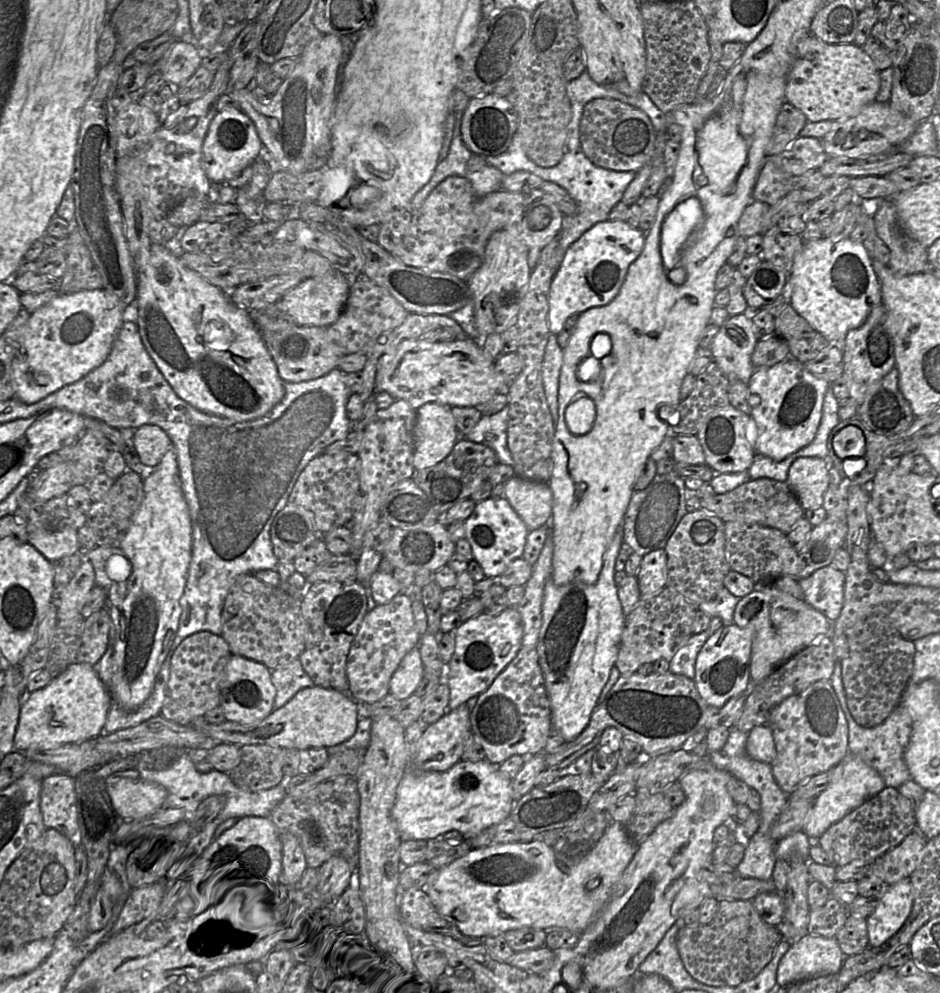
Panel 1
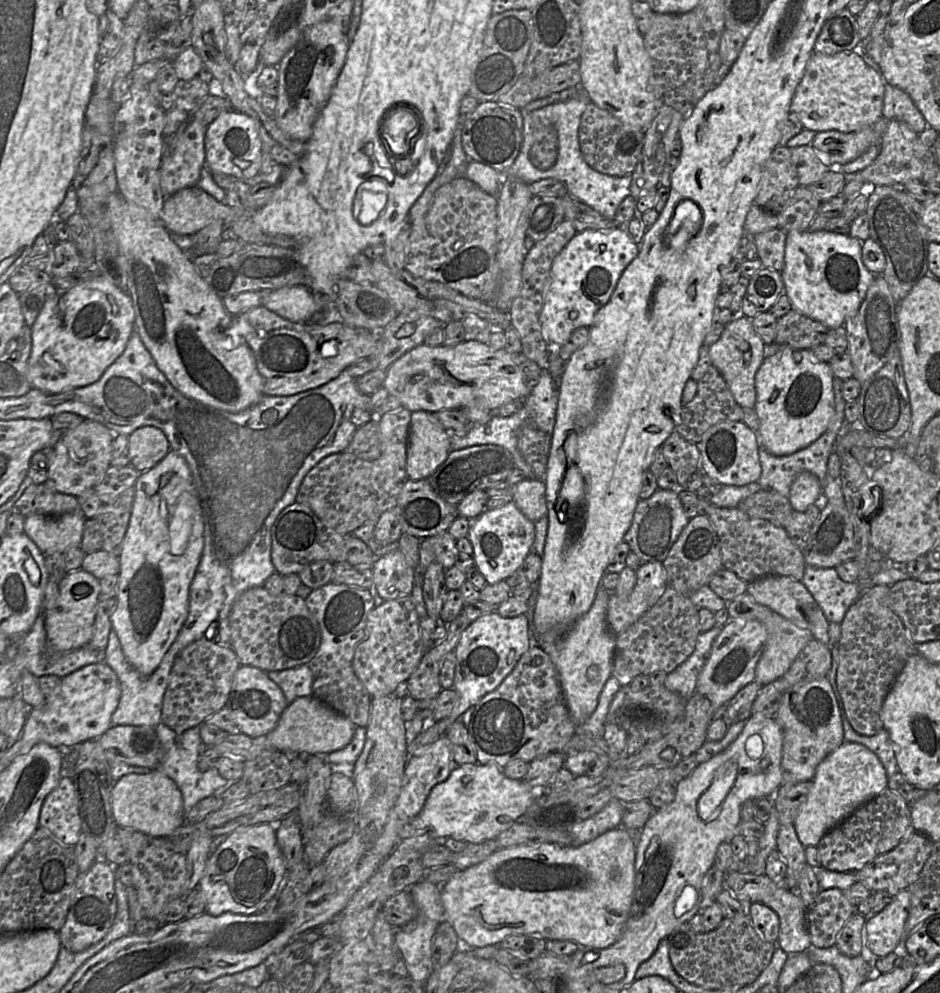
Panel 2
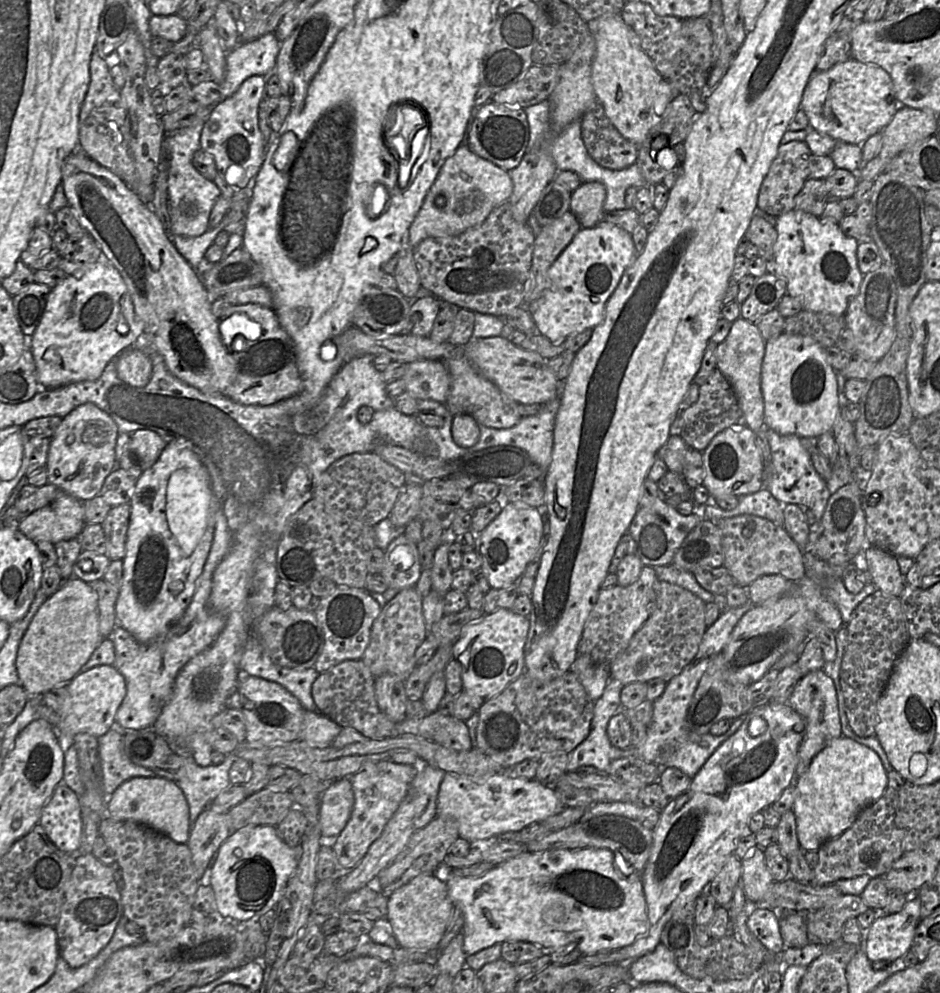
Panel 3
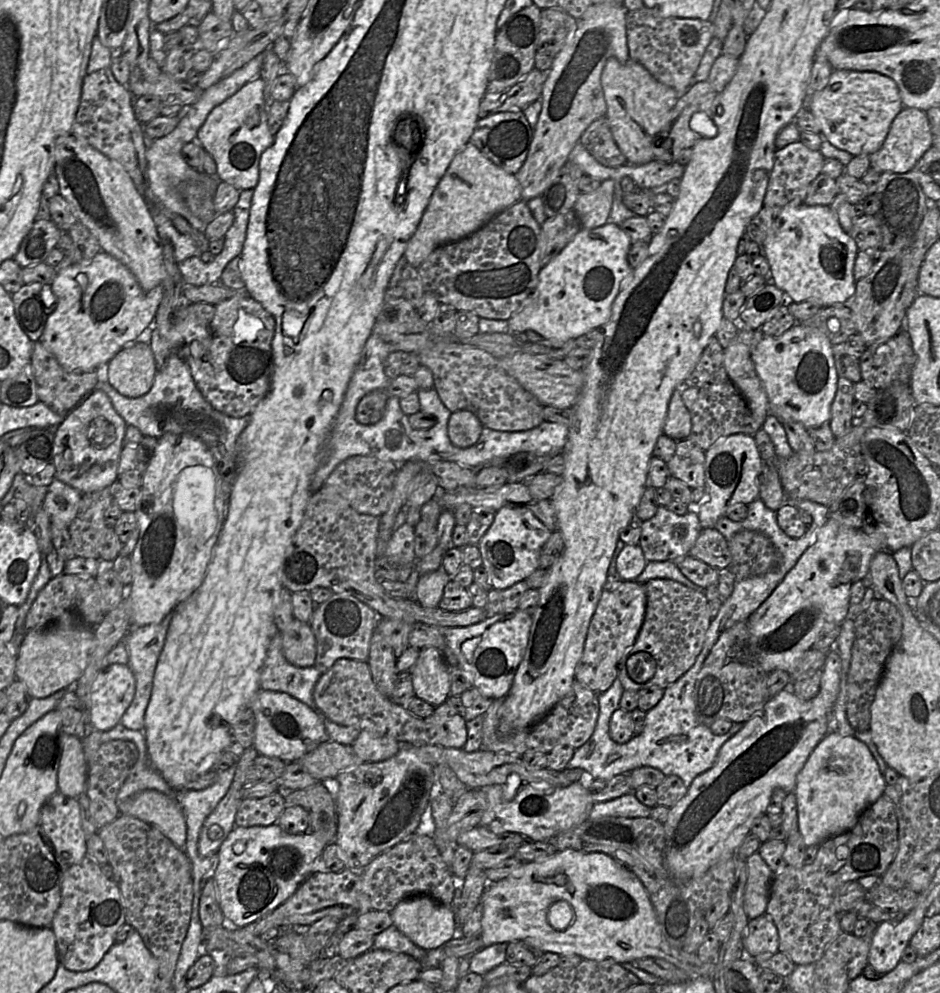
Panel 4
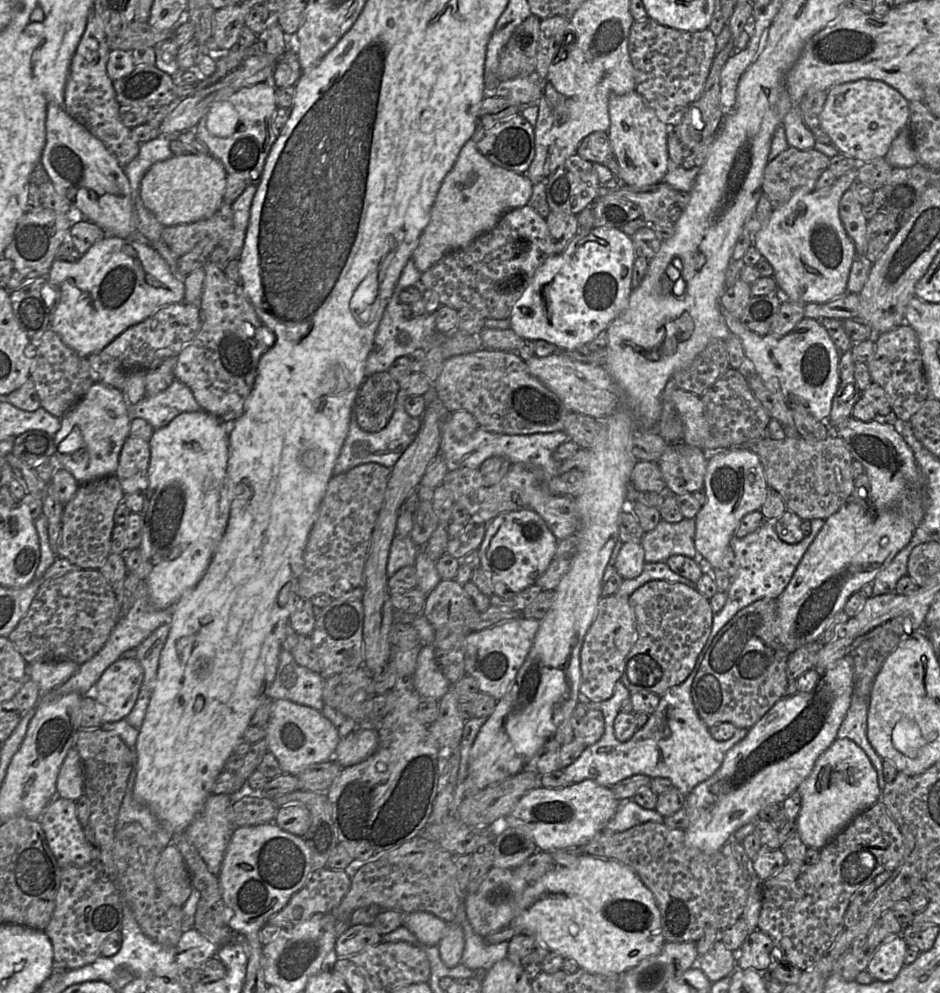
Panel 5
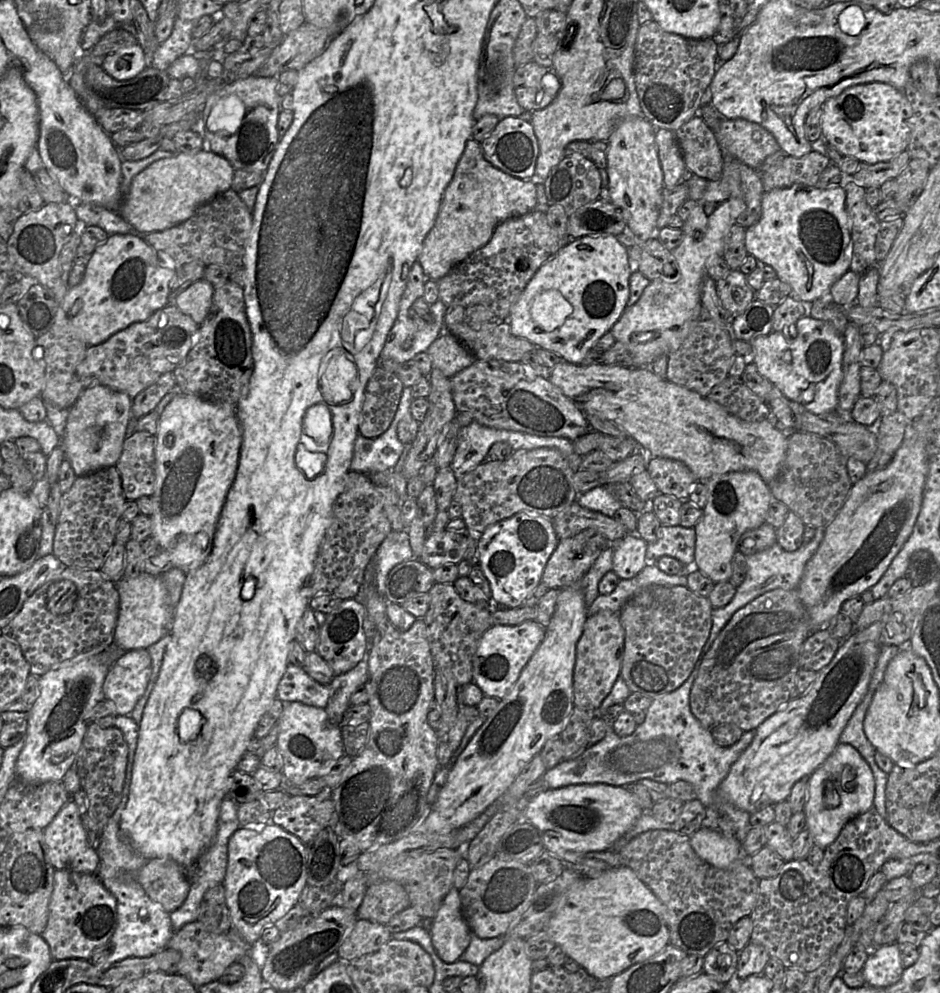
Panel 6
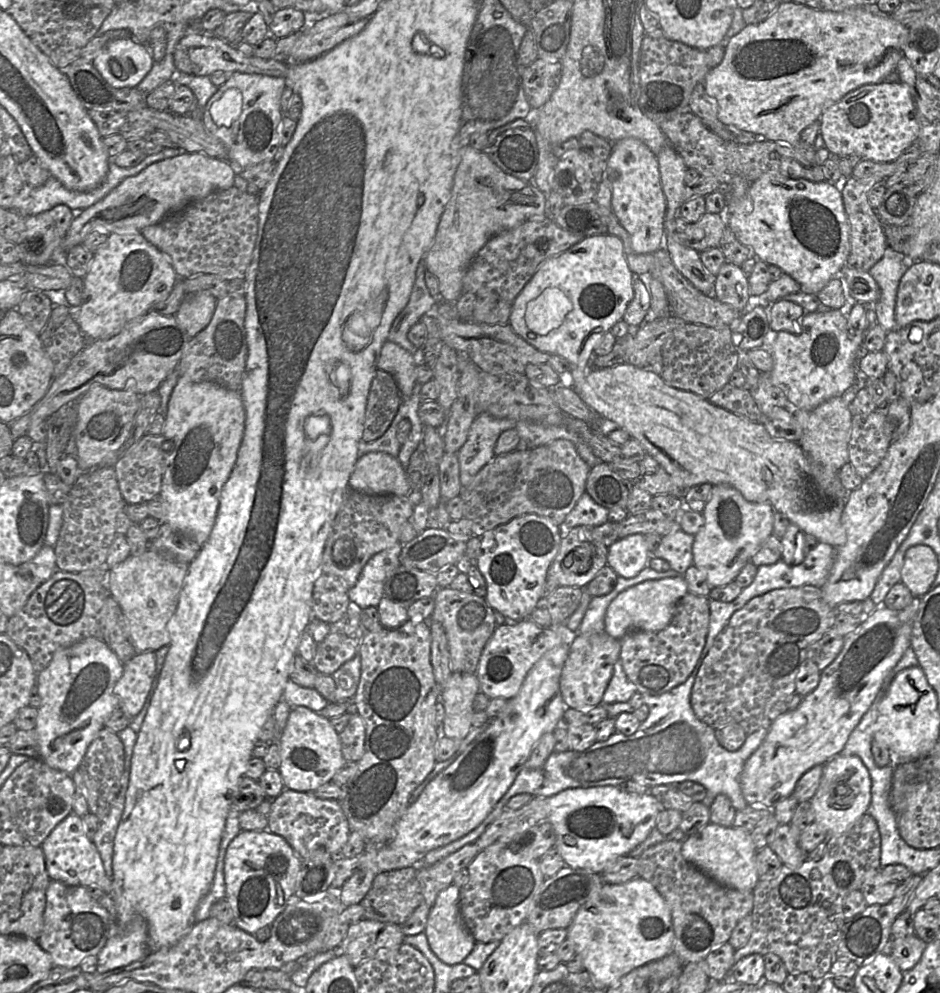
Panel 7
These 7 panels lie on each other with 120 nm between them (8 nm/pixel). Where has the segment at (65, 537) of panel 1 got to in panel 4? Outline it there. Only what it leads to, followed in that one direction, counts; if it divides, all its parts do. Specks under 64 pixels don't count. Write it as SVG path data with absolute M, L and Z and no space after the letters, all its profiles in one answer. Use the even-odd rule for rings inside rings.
M55 478L48 486L43 509L54 520L62 521L67 527L76 517L82 493L63 481Z

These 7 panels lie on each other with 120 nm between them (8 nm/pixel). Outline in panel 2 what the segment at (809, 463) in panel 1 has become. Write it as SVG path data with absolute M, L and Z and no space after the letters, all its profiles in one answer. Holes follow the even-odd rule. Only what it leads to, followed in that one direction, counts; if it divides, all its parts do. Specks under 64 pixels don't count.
M809 471L799 473L791 485L789 494L793 510L805 512L820 499L824 499L824 496L818 477Z

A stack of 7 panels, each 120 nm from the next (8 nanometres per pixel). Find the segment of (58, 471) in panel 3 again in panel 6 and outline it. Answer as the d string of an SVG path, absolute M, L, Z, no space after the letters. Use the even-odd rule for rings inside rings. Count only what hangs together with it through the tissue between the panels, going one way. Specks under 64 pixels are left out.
M92 385L84 389L69 409L60 445L76 476L116 465L127 438L127 428L132 417L132 400L124 392L102 385Z

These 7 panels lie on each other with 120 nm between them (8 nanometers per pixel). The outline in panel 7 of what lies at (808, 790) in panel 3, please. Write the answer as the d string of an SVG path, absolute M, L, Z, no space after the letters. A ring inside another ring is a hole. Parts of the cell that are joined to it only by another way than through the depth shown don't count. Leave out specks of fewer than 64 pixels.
M837 755L825 763L820 785L810 802L815 813L815 821L826 828L828 838L844 833L867 813L871 803L871 777L862 760L855 755Z

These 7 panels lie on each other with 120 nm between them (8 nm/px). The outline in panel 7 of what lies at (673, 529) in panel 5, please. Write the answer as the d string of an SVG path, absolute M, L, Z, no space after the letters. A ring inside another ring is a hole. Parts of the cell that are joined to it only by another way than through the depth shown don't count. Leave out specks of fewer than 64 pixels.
M682 529L667 534L662 537L659 548L651 556L666 560L671 570L684 575L693 566L694 538L695 535L687 534Z

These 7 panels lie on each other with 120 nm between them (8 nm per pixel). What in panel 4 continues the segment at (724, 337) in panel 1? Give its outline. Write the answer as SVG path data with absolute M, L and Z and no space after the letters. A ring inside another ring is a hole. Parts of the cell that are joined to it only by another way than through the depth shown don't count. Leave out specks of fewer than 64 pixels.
M740 327L734 340L724 349L723 362L723 368L746 399L753 417L761 426L770 414L770 404L751 353L762 335L760 330Z

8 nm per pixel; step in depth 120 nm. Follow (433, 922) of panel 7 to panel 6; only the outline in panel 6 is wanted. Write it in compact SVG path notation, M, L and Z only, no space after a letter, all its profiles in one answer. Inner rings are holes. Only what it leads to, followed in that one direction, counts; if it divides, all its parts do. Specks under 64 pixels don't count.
M451 888L427 928L440 959L448 964L458 961L470 944L471 930L463 917L457 888Z

